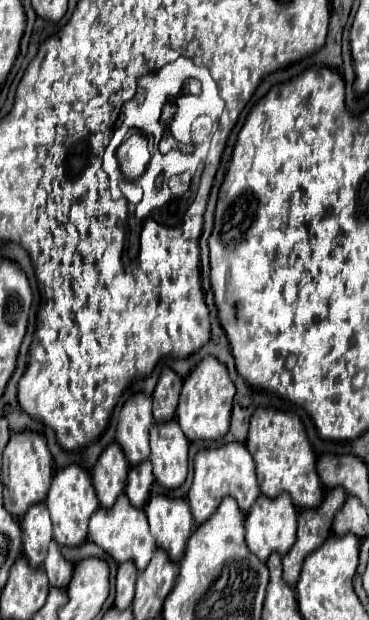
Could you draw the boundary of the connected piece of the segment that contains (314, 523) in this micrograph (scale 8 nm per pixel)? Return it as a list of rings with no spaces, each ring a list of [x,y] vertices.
[[[341,487],[327,491],[323,503],[315,507],[315,511],[301,511],[297,519],[297,541],[295,547],[287,555],[283,555],[283,577],[285,581],[295,587],[303,559],[315,551],[329,535],[331,535],[331,521],[337,509],[347,499],[347,493]]]

